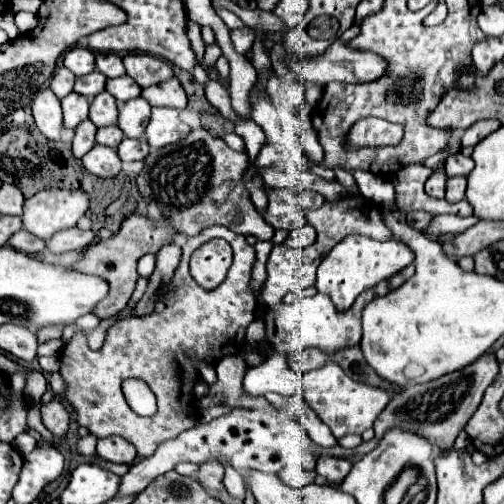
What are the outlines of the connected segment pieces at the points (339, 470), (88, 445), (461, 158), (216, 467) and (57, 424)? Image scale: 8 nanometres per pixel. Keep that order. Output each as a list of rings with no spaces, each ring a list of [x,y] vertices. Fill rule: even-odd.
[[[321,457],[317,461],[317,473],[327,479],[329,485],[341,485],[345,475],[349,473],[351,463],[347,459],[337,459],[337,457]]]
[[[91,433],[81,437],[79,443],[77,443],[77,449],[81,455],[93,455],[95,453],[95,443],[97,443],[97,437],[93,437]]]
[[[463,153],[451,155],[445,161],[445,173],[447,173],[447,177],[457,177],[457,175],[467,177],[471,173],[471,169],[473,169],[473,159],[471,157],[465,157]]]
[[[209,461],[209,463],[203,463],[201,469],[199,469],[199,481],[207,487],[207,489],[223,489],[223,467],[215,461]]]
[[[51,399],[49,403],[41,403],[39,405],[39,411],[41,411],[43,425],[57,439],[61,439],[67,433],[67,429],[69,429],[69,413],[67,413],[63,401],[61,399]]]

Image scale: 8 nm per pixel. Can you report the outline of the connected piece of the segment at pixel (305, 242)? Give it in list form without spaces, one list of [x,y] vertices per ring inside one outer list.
[[[303,225],[303,227],[289,233],[289,237],[285,239],[285,245],[293,247],[293,249],[305,249],[305,247],[313,245],[315,239],[317,239],[315,229],[311,225]]]

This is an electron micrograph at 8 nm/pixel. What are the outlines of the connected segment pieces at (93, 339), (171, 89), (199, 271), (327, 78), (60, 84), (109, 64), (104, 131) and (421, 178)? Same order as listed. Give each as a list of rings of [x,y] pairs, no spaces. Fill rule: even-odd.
[[[117,317],[102,320],[101,323],[88,333],[88,344],[92,350],[102,347],[106,331],[117,321]]]
[[[177,77],[143,89],[141,97],[145,97],[149,101],[149,105],[153,105],[153,107],[173,107],[173,109],[187,107],[187,95],[185,95],[181,83],[177,81]]]
[[[211,239],[191,255],[191,275],[205,289],[217,287],[229,267],[231,247],[223,239]]]
[[[359,25],[349,27],[341,39],[333,41],[333,45],[323,53],[317,55],[315,59],[307,59],[307,61],[297,61],[289,55],[289,67],[293,71],[297,71],[303,81],[307,83],[317,83],[317,85],[327,85],[331,81],[343,81],[343,83],[369,83],[373,79],[381,79],[385,75],[385,71],[389,69],[389,63],[385,63],[385,59],[381,59],[381,55],[373,53],[373,51],[357,51],[353,47],[349,47],[349,41],[355,39],[359,31]]]
[[[59,67],[59,69],[53,73],[49,87],[51,87],[51,91],[53,91],[59,99],[63,99],[65,95],[69,95],[69,93],[73,91],[73,83],[75,83],[75,75],[73,75],[69,69]]]
[[[97,53],[95,65],[97,65],[97,71],[101,71],[107,77],[121,77],[121,75],[125,75],[123,61],[121,61],[121,57],[117,53]]]
[[[109,125],[109,127],[101,127],[97,131],[97,143],[99,145],[107,145],[107,147],[117,147],[123,141],[125,135],[121,135],[121,129],[117,125]]]
[[[407,165],[393,175],[391,181],[393,181],[393,187],[395,187],[395,203],[403,211],[425,209],[433,215],[441,215],[441,213],[453,213],[453,215],[459,215],[459,217],[473,215],[473,207],[467,203],[467,199],[463,199],[455,205],[447,203],[445,199],[431,199],[423,191],[423,183],[427,179],[425,175],[431,175],[431,169],[427,169],[423,165]],[[399,175],[407,175],[407,177],[399,183]]]

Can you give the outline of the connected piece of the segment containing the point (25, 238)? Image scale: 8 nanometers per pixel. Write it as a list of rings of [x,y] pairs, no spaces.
[[[25,229],[17,231],[15,235],[11,235],[11,239],[9,239],[9,245],[11,245],[11,247],[15,247],[17,251],[21,251],[21,253],[27,253],[27,255],[41,253],[41,251],[47,247],[43,239],[37,239],[35,235],[27,233]]]

